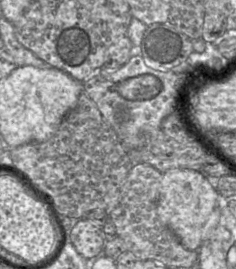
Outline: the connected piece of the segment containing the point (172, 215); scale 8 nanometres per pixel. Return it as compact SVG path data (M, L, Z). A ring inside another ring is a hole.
M170 169L163 173L160 182L157 216L188 250L198 251L203 242L203 226L210 214L220 206L220 195L202 171Z

